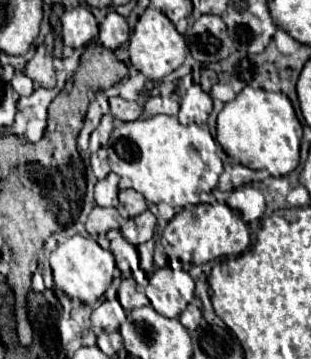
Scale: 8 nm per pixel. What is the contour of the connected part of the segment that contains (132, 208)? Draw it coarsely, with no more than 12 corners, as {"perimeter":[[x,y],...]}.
{"perimeter":[[119,191],[119,203],[129,217],[147,211],[147,201],[141,193]]}

